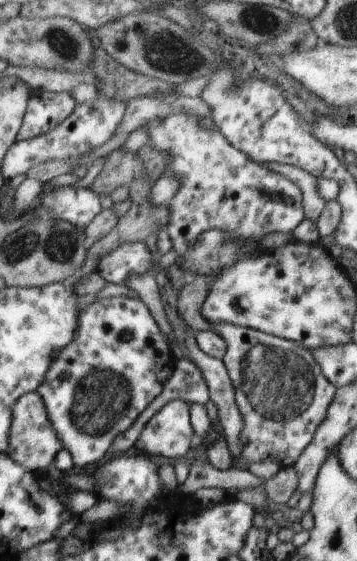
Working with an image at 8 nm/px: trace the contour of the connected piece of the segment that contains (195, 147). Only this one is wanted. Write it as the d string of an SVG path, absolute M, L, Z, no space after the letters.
M175 114L165 120L153 120L143 124L149 124L150 140L147 144L153 145L157 150L167 152L173 158L173 162L169 164L168 170L163 175L173 175L181 183L180 191L167 204L170 208L170 215L169 223L165 228L178 258L176 265L182 271L183 266L179 266L179 259L190 251L202 232L217 229L226 233L233 241L258 240L259 242L265 234L271 232L295 230L306 218L301 191L291 180L251 160L244 152L229 144L219 130L209 132L200 128L197 119L196 116L188 116L188 114Z

